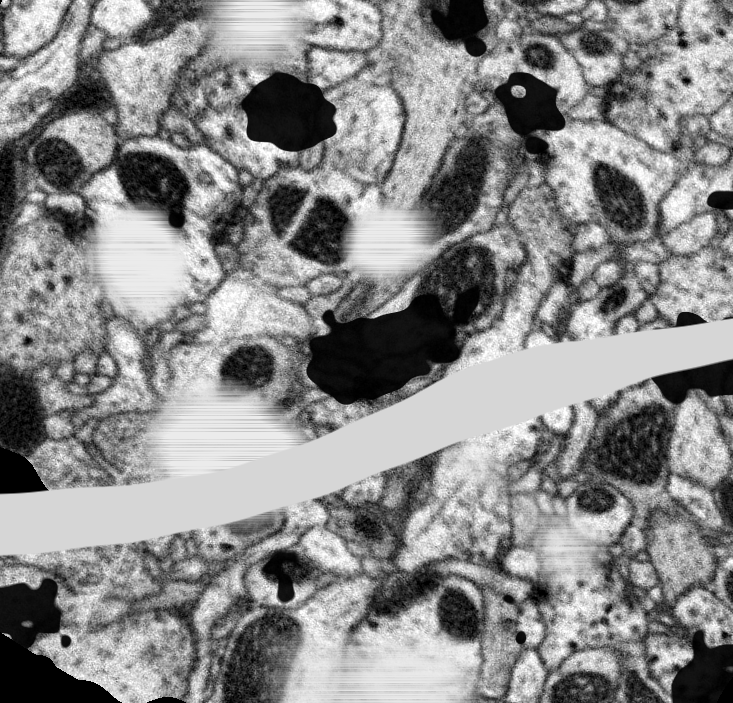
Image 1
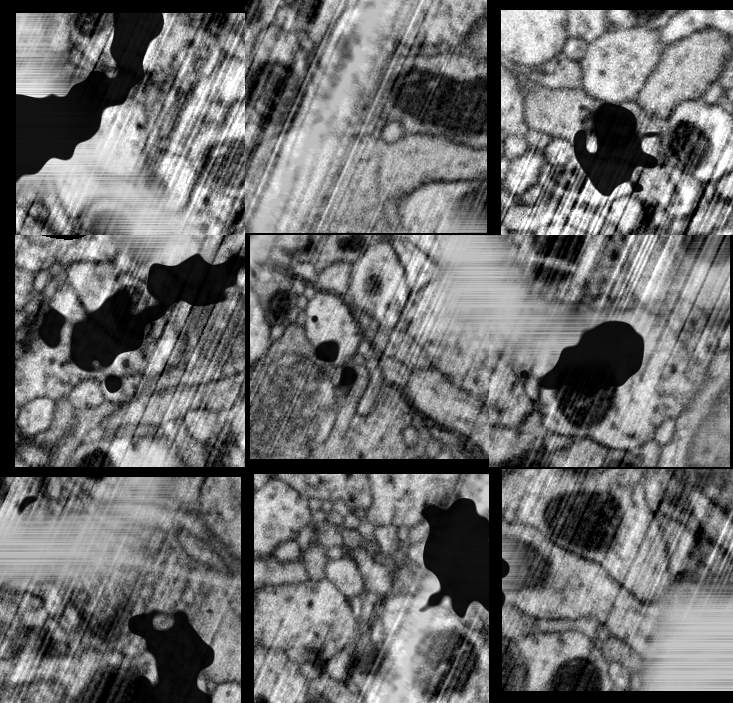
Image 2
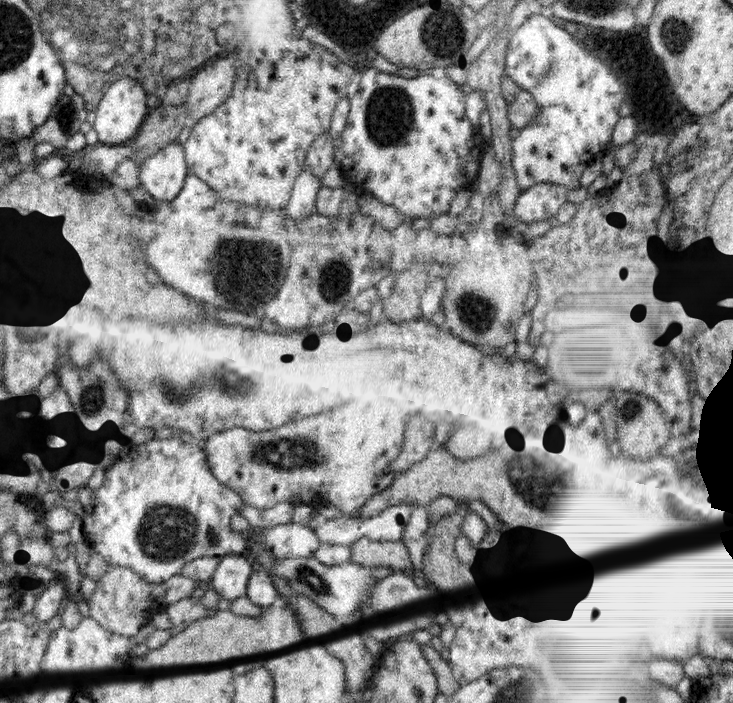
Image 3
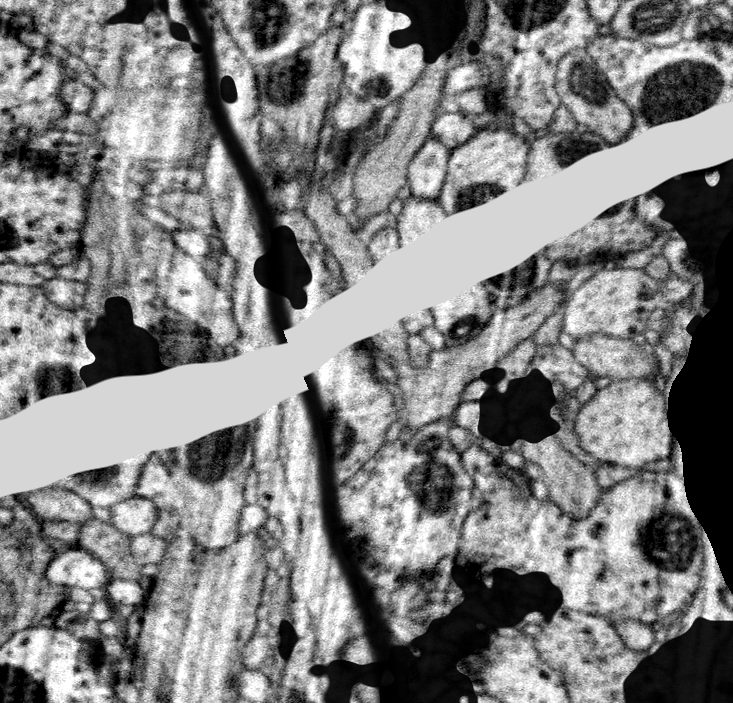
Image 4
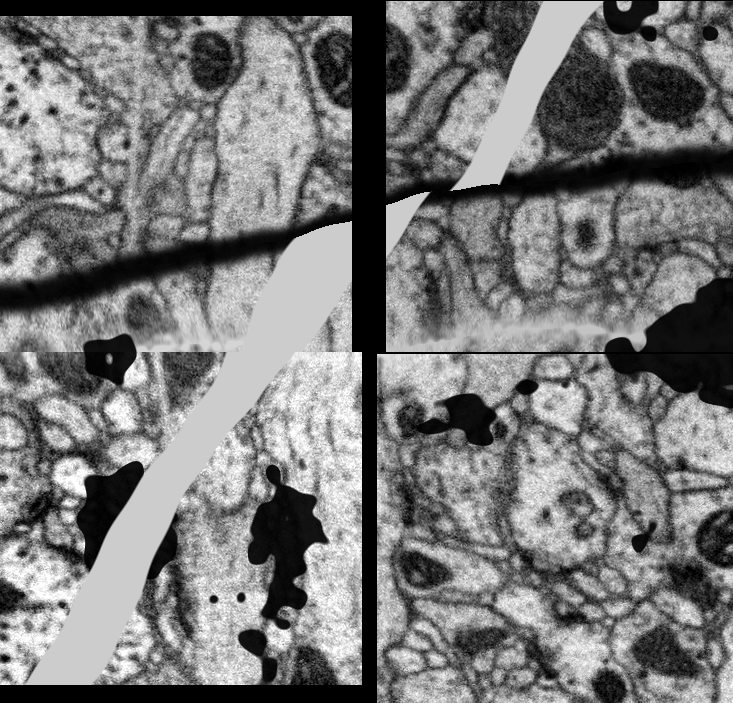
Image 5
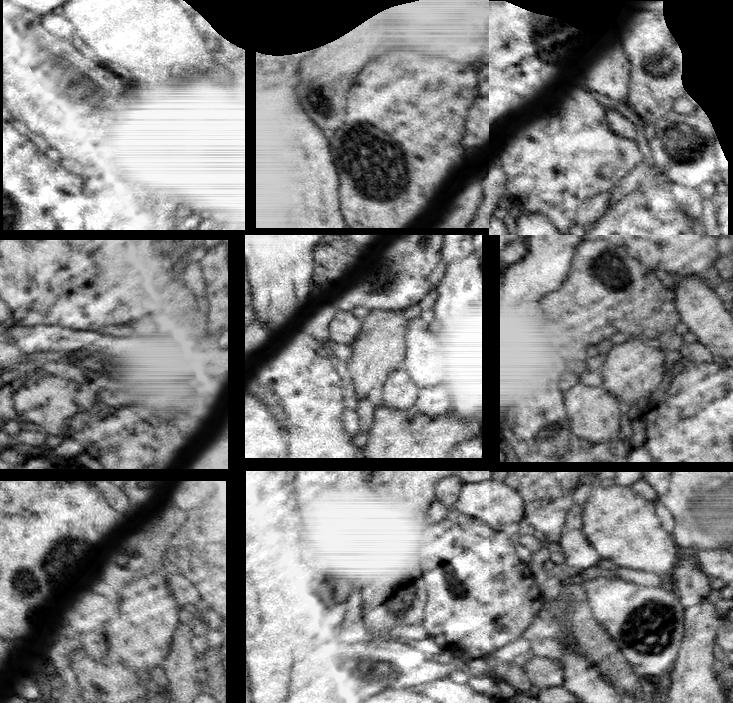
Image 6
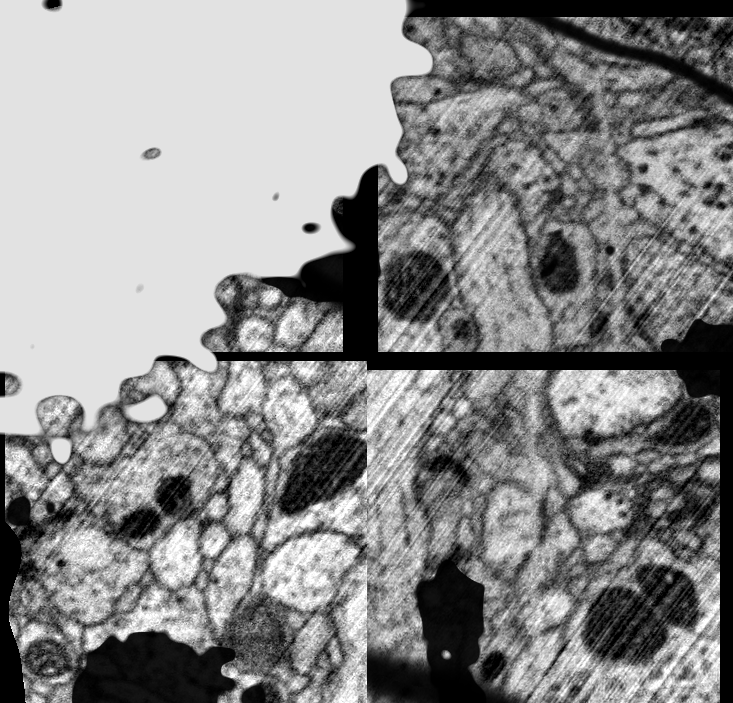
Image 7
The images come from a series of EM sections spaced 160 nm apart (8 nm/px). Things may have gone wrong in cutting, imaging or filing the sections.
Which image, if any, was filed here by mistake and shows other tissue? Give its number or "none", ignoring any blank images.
none

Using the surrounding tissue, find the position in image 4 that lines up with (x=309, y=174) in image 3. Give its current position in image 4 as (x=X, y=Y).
(x=69, y=299)

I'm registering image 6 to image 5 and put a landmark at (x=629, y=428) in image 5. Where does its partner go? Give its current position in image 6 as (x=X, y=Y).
(x=551, y=524)

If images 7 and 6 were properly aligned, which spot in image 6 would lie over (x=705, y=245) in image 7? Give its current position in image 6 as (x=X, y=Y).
(x=90, y=190)

